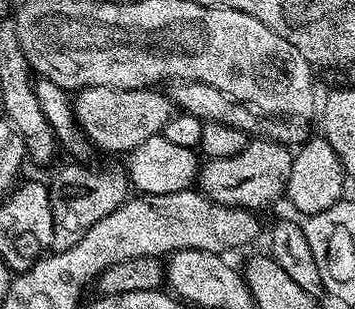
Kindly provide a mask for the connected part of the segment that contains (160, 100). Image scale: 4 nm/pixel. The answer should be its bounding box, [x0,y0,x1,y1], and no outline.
[73,87,177,155]

